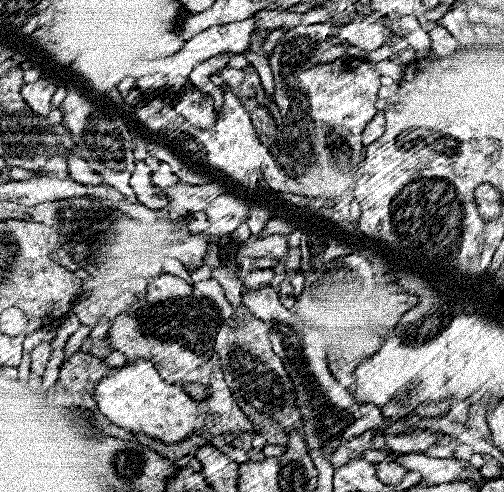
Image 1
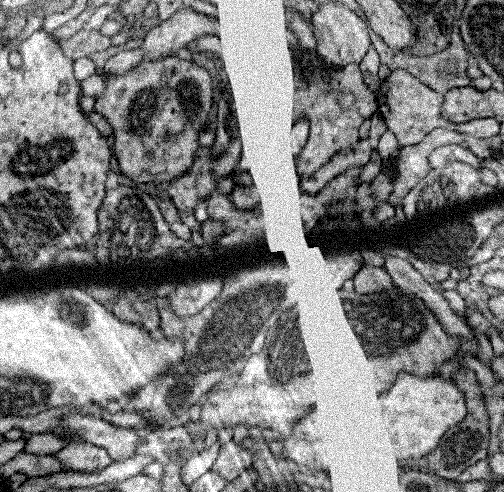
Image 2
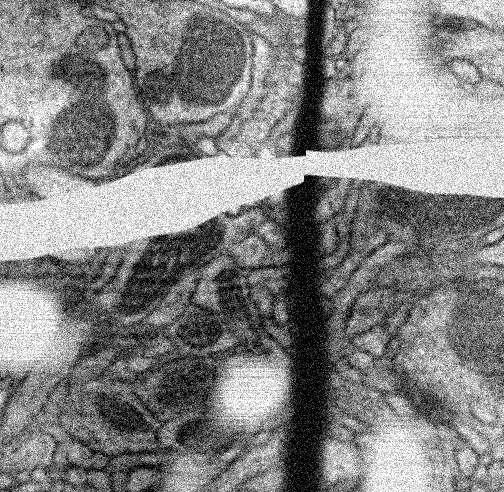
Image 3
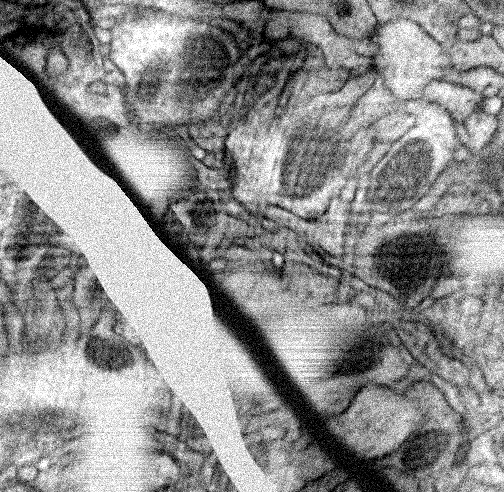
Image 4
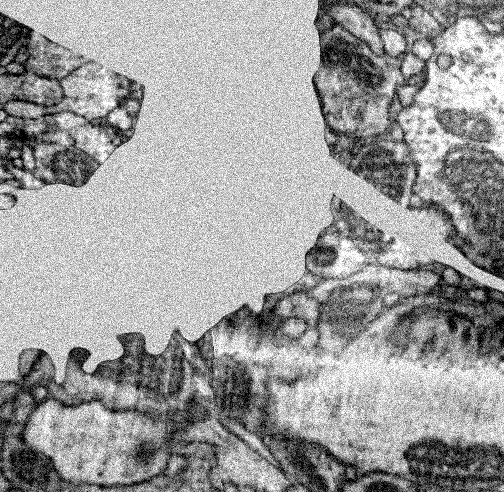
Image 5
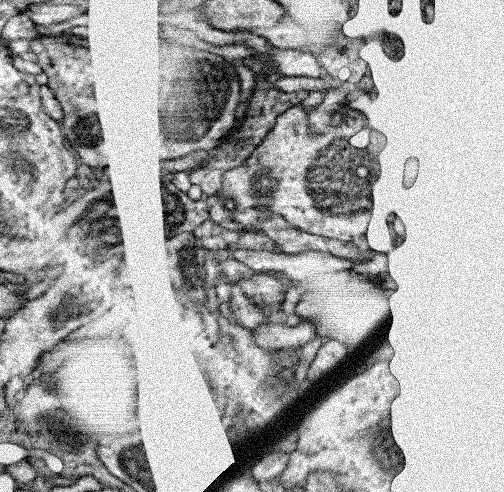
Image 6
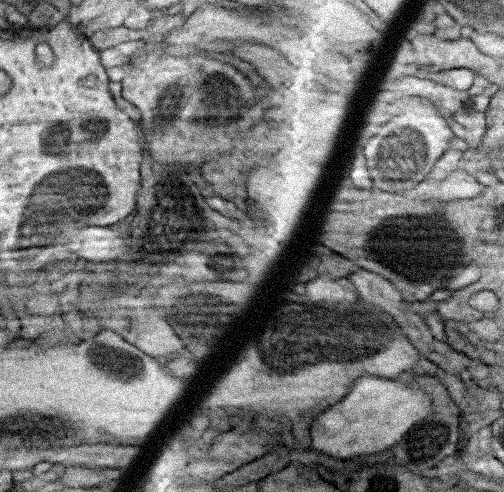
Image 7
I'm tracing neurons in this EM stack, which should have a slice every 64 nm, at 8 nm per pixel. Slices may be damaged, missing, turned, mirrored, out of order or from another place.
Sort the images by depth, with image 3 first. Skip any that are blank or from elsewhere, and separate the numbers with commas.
3, 6, 1, 4, 7, 2, 5

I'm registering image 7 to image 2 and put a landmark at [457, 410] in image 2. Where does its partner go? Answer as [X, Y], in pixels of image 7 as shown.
[426, 408]

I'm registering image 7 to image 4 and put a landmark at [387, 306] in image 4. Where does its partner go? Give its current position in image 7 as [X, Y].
[385, 293]

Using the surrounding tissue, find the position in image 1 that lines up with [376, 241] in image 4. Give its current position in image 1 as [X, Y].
[123, 203]

